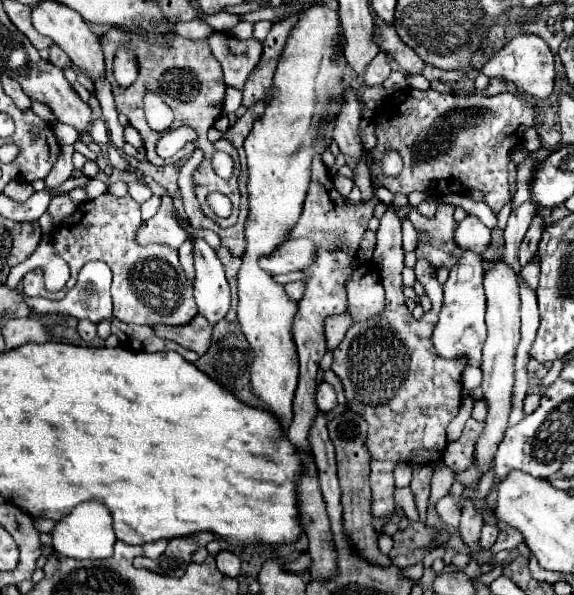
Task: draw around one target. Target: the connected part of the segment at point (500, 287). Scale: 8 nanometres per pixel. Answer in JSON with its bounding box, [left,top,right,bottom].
[475,257,519,473]

